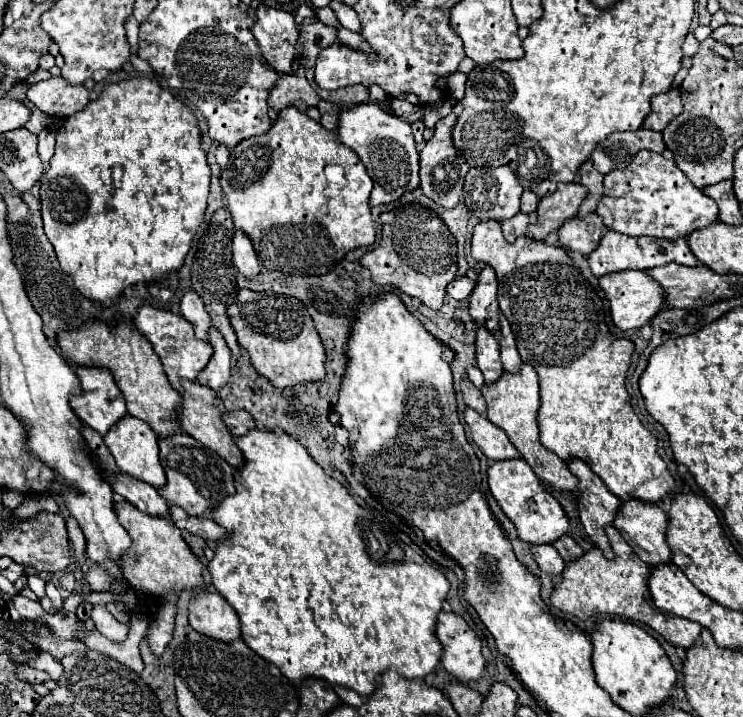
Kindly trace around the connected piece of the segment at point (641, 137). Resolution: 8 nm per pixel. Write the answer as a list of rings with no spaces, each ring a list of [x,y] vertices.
[[[639,128],[635,132],[615,132],[607,142],[601,142],[593,154],[591,160],[595,168],[601,174],[607,174],[617,168],[625,168],[639,150],[651,150],[661,154],[665,150],[665,142],[661,138],[661,132]]]

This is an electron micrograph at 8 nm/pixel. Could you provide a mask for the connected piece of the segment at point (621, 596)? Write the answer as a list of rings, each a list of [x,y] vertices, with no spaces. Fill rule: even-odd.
[[[607,526],[607,538],[615,552],[615,558],[607,560],[599,548],[593,548],[585,552],[579,560],[567,562],[563,570],[563,580],[551,594],[553,606],[581,620],[595,616],[595,614],[611,614],[611,616],[621,616],[627,620],[643,622],[651,626],[657,634],[661,634],[673,646],[685,648],[685,650],[691,648],[701,634],[701,626],[697,622],[671,616],[671,614],[663,614],[661,610],[657,610],[653,606],[653,600],[649,596],[649,586],[647,586],[651,568],[631,550],[631,546],[625,542],[625,538],[615,526]]]

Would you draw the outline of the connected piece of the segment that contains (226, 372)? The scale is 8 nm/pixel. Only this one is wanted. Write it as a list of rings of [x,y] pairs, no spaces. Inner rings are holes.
[[[215,328],[209,332],[209,342],[215,352],[213,352],[207,368],[199,374],[197,382],[201,386],[209,386],[211,390],[221,390],[231,376],[231,352],[229,352],[221,332]]]

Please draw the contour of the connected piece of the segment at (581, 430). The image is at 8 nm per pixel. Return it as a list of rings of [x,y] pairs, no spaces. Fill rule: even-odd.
[[[495,220],[479,222],[473,228],[471,256],[477,262],[489,264],[497,272],[499,308],[511,324],[523,362],[531,364],[539,374],[541,444],[553,450],[565,462],[571,458],[583,460],[621,502],[627,502],[629,498],[637,498],[641,502],[661,502],[669,492],[675,492],[677,482],[669,474],[667,464],[657,454],[655,436],[639,422],[631,408],[625,376],[633,354],[633,342],[627,338],[615,338],[609,332],[605,322],[609,302],[599,288],[597,278],[591,272],[589,278],[583,278],[581,270],[575,268],[569,254],[559,246],[529,240],[525,236],[519,236],[513,244],[507,244],[501,232],[501,224]]]

